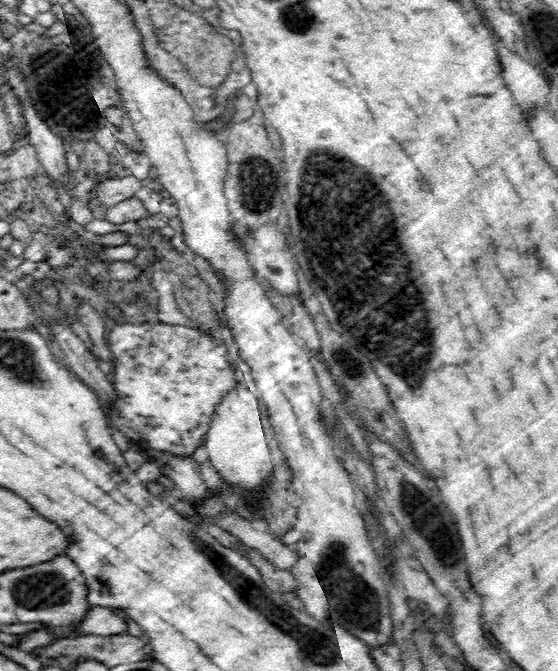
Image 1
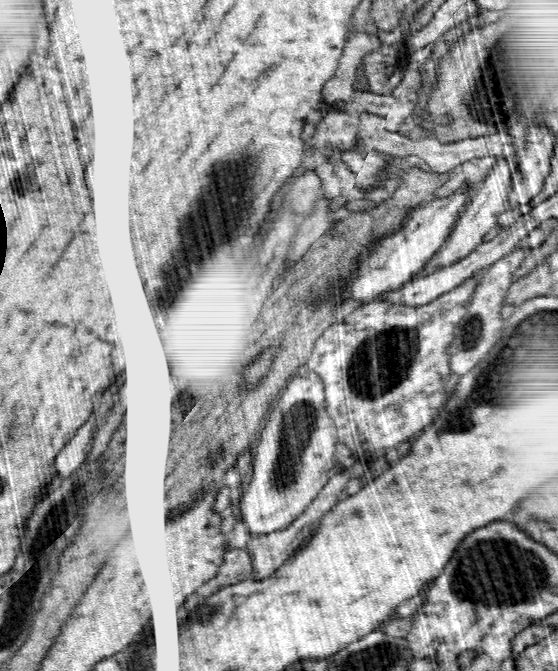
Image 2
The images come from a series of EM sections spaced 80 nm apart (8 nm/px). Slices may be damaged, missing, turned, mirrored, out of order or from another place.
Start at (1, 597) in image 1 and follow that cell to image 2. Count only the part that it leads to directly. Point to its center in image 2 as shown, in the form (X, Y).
(504, 579)

